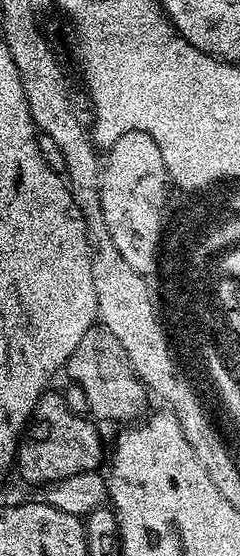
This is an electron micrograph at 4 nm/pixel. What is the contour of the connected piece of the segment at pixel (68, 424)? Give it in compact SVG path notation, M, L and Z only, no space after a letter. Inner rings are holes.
M61 393L42 395L34 407L28 433L20 446L22 474L28 481L49 484L101 467L102 438L98 435L98 426L89 417L81 418L78 414L81 413L75 412Z

